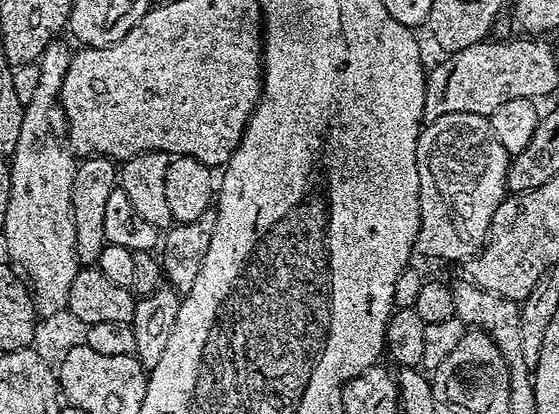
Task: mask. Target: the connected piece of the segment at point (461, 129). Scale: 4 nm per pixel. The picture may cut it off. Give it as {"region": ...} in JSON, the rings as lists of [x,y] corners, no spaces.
{"region":[[[445,115],[441,119],[424,124],[417,143],[417,179],[419,180],[419,234],[415,240],[418,256],[432,257],[435,261],[464,261],[470,262],[487,244],[487,235],[491,227],[491,220],[497,207],[508,196],[507,167],[509,155],[501,143],[497,143],[495,133],[491,129],[488,118],[481,115]]]}

